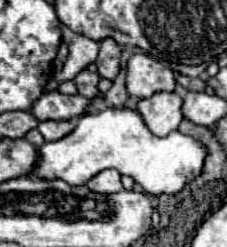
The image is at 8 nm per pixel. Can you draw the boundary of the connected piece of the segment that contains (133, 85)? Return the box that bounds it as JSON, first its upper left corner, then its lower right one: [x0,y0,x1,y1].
[127,53,175,97]

